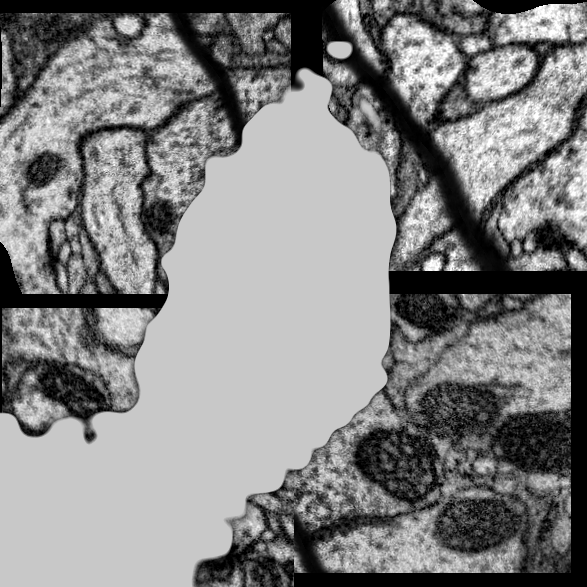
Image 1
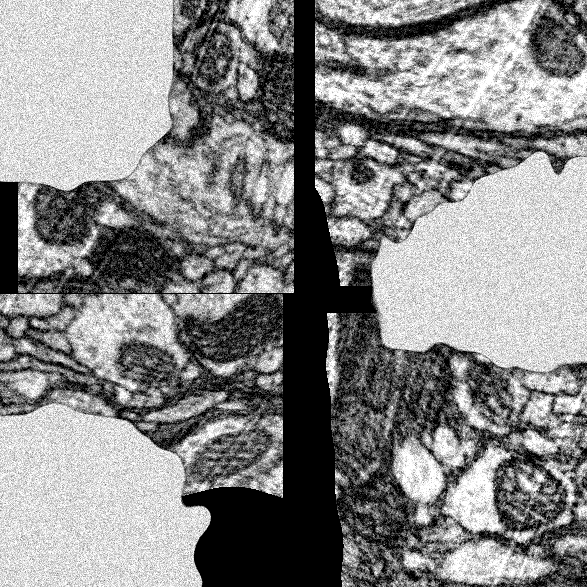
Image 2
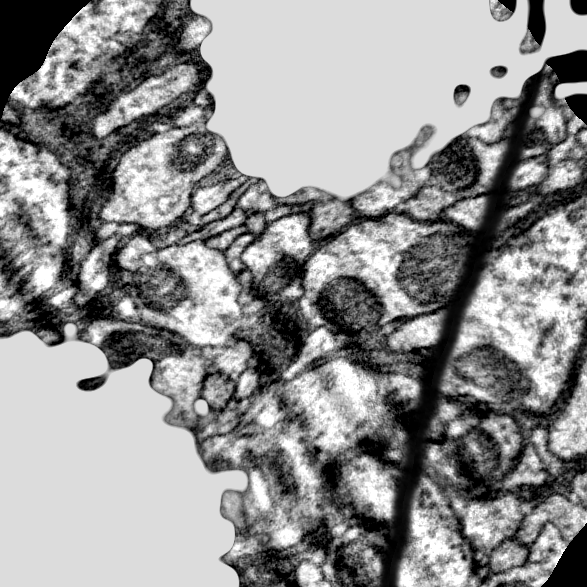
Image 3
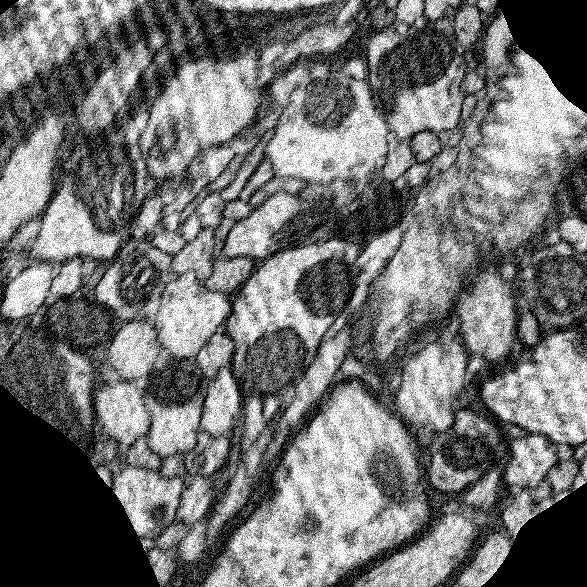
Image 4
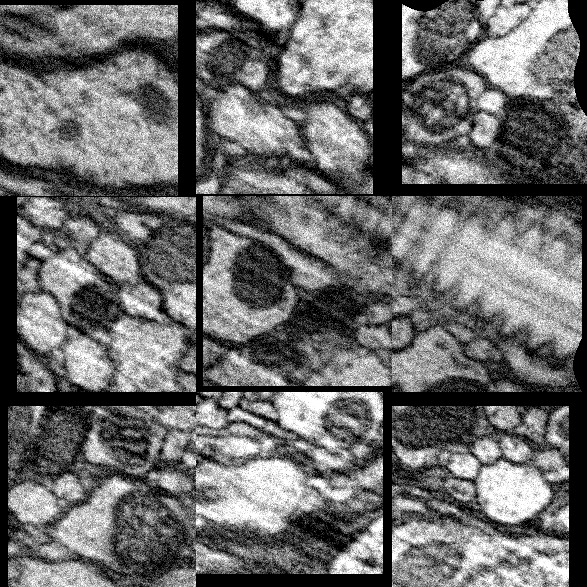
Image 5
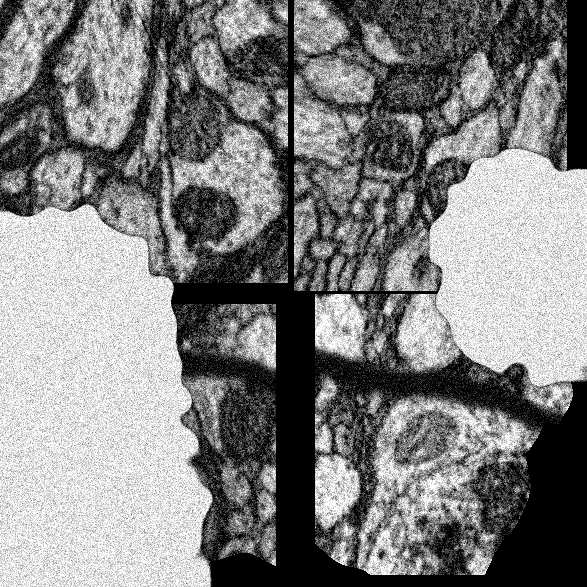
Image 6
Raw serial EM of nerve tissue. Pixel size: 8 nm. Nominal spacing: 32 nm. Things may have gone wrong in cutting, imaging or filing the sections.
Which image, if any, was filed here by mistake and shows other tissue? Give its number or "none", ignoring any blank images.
1

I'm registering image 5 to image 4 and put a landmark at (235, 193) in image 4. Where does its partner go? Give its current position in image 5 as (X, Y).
(239, 413)

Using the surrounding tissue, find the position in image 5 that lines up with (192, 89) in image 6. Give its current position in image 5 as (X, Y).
(145, 244)

